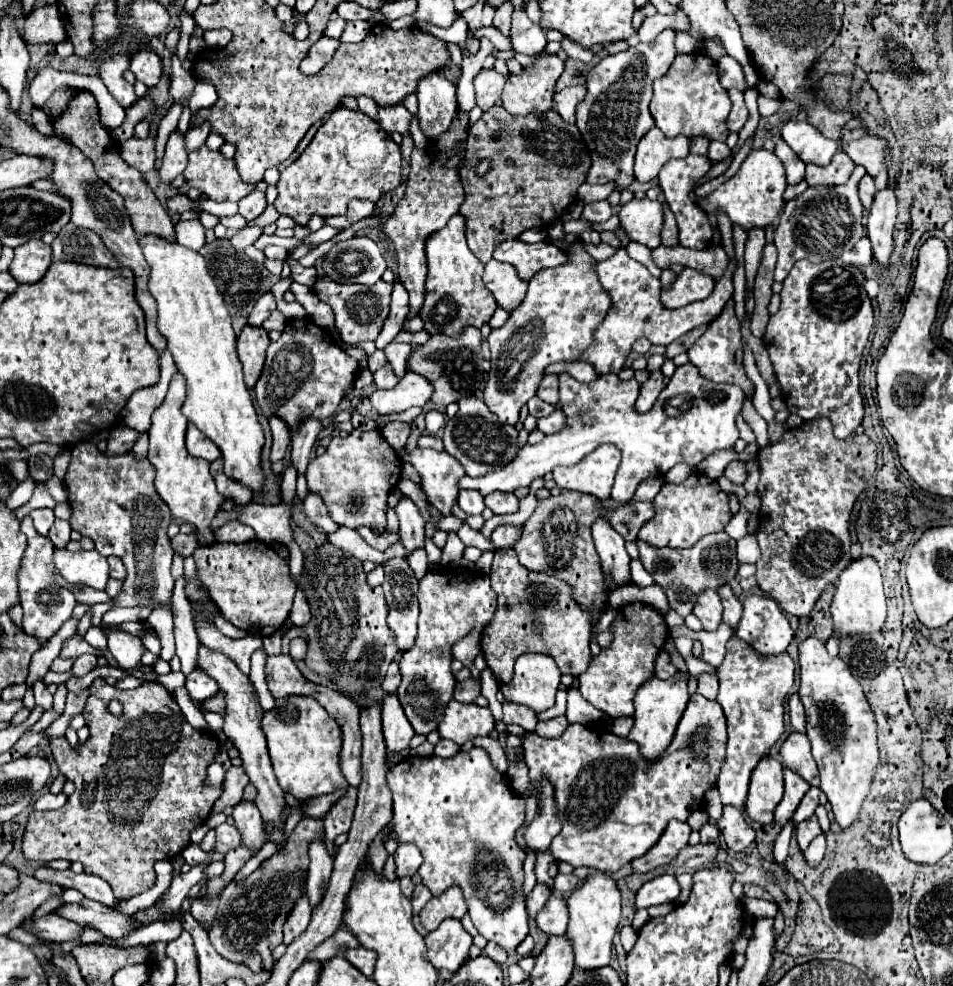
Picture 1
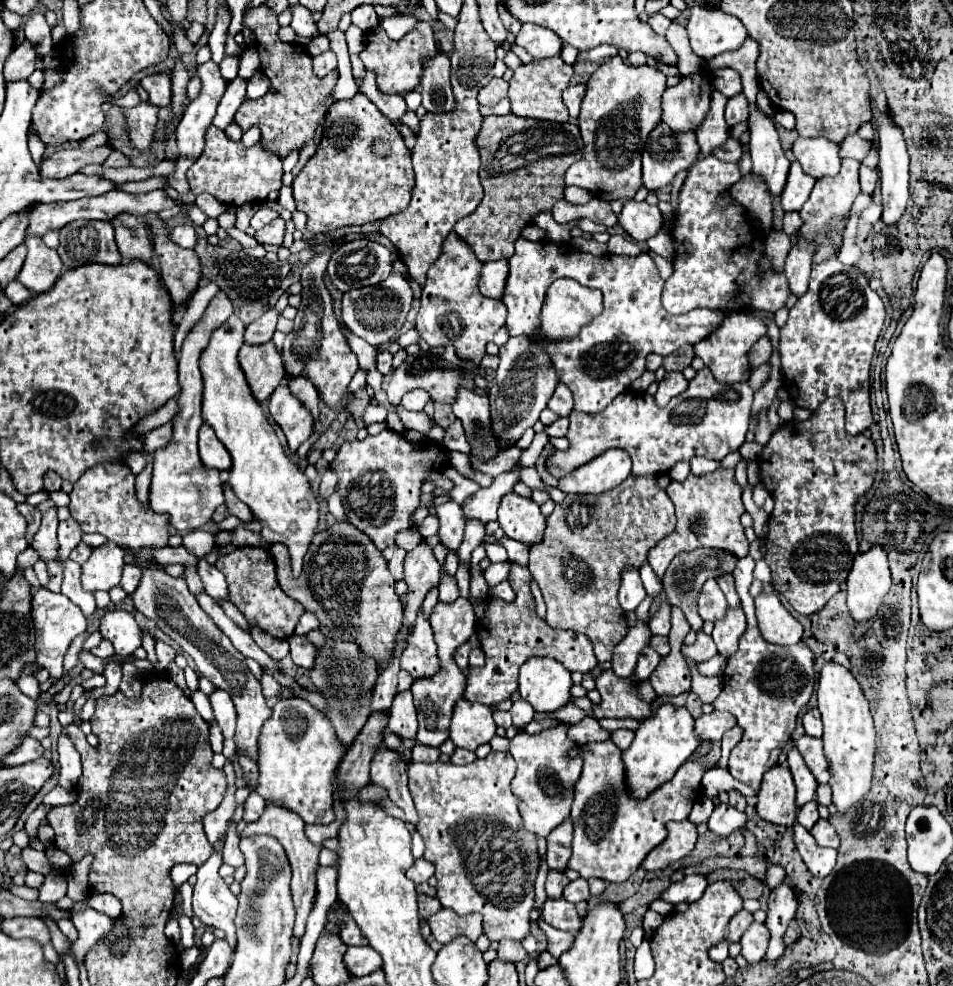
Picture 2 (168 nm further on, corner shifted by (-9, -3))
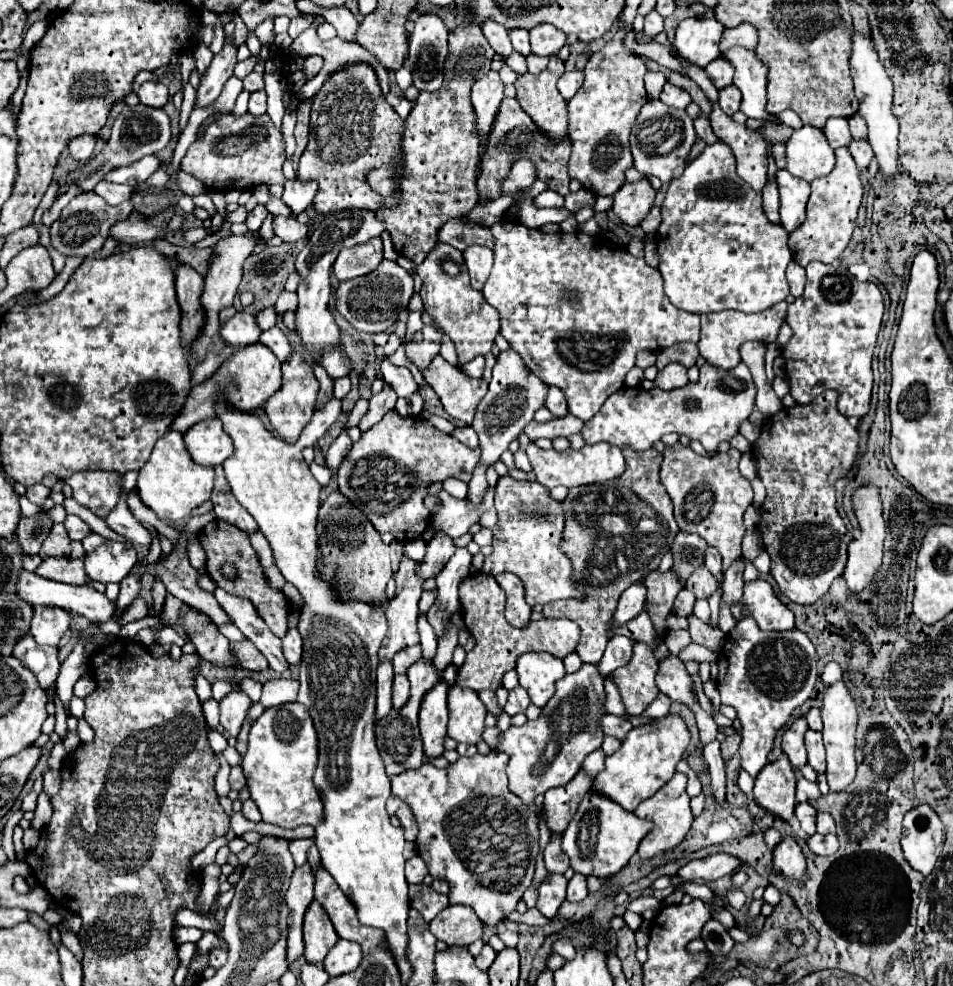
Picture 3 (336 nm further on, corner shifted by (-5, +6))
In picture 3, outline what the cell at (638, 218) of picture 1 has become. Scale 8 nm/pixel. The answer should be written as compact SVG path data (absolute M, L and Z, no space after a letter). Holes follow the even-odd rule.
M646 180L624 184L622 190L614 194L612 212L626 226L640 226L640 222L648 216L650 208L654 206L654 196L656 192Z

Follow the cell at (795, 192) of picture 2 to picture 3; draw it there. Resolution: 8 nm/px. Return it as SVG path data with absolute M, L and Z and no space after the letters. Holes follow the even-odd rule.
M786 168L776 174L778 192L780 192L780 224L792 232L806 218L806 202L810 196L810 184L802 182L802 178L792 176Z

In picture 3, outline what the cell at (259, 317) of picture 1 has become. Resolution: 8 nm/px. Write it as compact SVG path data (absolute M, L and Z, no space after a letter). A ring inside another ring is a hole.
M238 312L234 318L230 318L222 328L220 336L230 346L246 346L258 342L260 326L256 322L256 316L250 312Z

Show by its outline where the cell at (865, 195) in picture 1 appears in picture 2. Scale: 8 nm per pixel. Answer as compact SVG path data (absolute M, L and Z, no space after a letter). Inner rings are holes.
M860 165L860 185L862 185L862 193L864 195L872 195L876 183L878 183L878 171L876 169L870 169L866 165Z

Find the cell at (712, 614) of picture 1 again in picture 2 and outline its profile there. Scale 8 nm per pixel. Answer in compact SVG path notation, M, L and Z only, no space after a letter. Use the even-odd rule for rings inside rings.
M708 579L698 595L698 613L704 621L718 621L722 613L726 613L726 599L716 583L716 579Z

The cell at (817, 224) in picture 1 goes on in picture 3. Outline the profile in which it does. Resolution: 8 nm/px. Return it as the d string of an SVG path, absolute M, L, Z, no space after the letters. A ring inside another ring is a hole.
M794 260L790 262L788 270L786 270L786 278L790 282L790 294L792 296L800 296L804 292L804 284L806 284L806 272L802 266L798 266Z

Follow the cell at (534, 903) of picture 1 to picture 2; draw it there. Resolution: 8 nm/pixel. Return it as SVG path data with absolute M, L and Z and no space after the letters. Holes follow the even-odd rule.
M550 869L548 871L548 879L546 879L546 893L548 893L548 897L560 897L562 895L562 889L568 885L570 881L568 881L568 877L566 877L566 873L564 871L554 871L554 869Z

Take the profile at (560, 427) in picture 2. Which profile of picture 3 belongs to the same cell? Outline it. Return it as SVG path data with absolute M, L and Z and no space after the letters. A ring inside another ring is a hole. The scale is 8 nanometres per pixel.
M566 414L562 418L554 418L554 420L544 422L544 424L530 422L524 430L530 436L530 440L536 440L536 438L556 438L556 436L570 436L570 434L580 432L582 424L584 424L582 420L574 418L572 414Z

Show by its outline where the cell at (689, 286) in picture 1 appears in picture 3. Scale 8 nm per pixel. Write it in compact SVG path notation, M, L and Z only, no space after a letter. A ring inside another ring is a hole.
M724 142L706 146L704 152L684 168L682 176L670 182L662 204L658 234L658 270L664 278L664 292L680 310L706 314L732 308L752 314L766 310L788 296L788 280L784 276L788 262L792 260L788 232L778 224L768 222L762 210L762 194L754 192L736 176L736 158Z

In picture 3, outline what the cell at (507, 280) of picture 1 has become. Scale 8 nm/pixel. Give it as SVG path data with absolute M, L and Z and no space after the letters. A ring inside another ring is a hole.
M470 246L464 250L464 260L470 272L470 284L474 286L474 290L482 290L482 284L490 276L494 264L494 252L486 246Z

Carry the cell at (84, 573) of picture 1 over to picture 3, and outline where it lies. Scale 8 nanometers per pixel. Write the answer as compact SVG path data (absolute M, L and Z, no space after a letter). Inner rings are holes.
M106 540L96 550L88 552L84 558L84 570L90 580L98 582L120 582L138 562L136 550L130 542L112 542Z

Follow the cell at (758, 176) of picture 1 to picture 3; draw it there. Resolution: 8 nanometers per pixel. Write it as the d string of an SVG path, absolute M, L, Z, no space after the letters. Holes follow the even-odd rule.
M732 48L722 54L728 58L734 68L734 86L742 92L742 106L740 110L748 118L756 118L766 122L768 120L768 110L766 110L766 66L754 56L752 50L746 48Z

